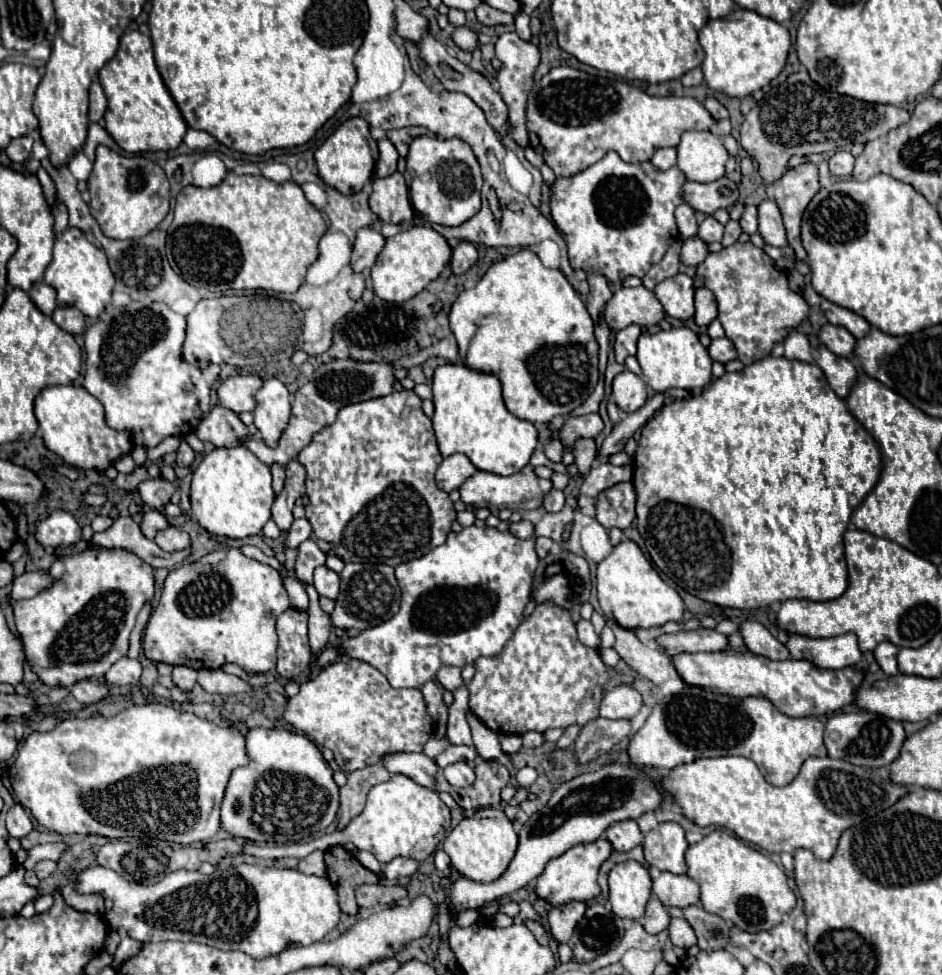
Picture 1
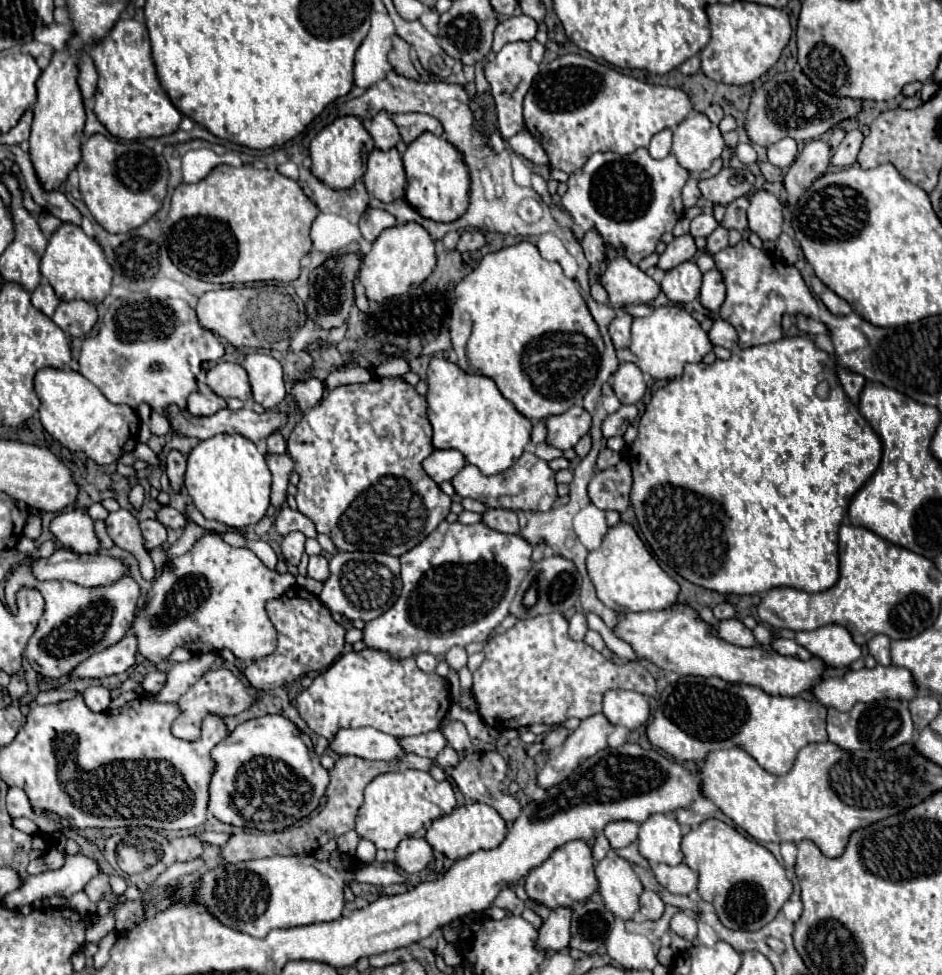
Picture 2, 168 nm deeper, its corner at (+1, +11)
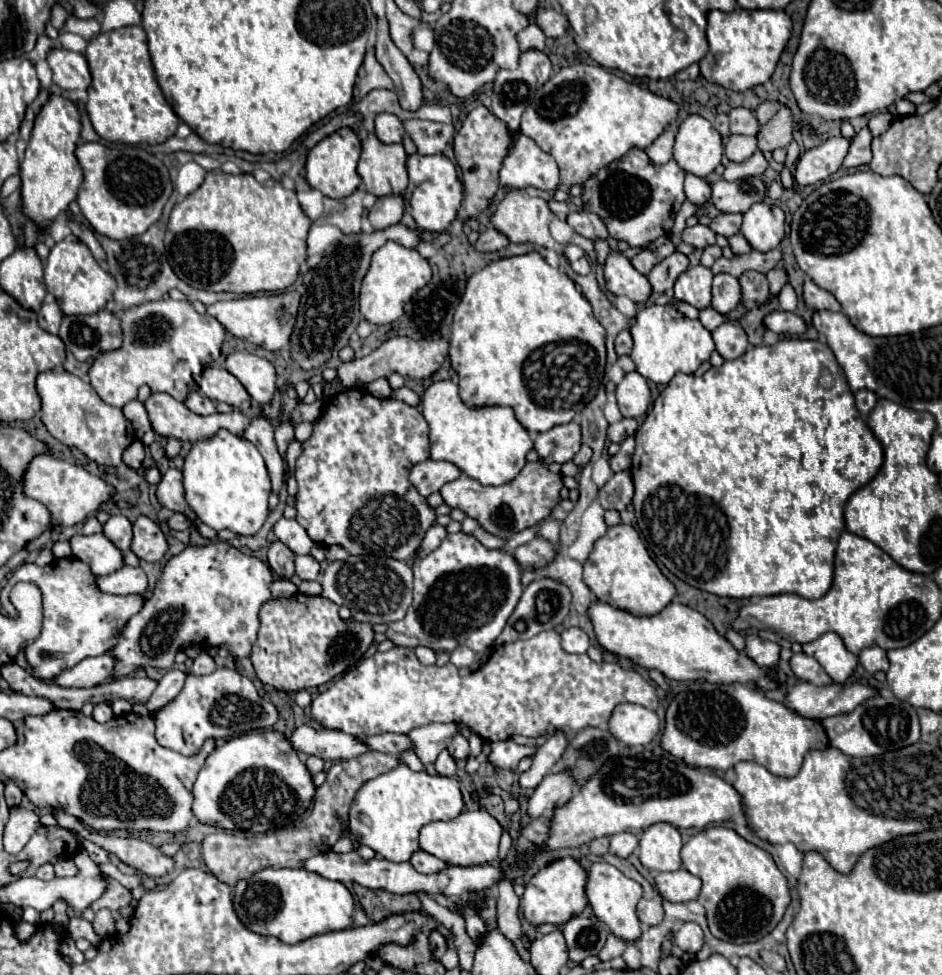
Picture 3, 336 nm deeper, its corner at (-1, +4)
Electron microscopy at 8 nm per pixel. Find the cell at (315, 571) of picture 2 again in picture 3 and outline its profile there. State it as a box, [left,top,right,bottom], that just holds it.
[295,555,319,581]

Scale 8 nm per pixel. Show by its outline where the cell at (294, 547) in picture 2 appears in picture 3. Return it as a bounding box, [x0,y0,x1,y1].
[267,541,295,579]

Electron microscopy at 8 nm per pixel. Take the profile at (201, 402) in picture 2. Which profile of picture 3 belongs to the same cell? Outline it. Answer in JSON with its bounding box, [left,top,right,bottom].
[185,391,215,415]

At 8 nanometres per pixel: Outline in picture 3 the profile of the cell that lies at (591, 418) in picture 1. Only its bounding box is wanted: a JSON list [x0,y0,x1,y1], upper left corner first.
[533,423,581,465]

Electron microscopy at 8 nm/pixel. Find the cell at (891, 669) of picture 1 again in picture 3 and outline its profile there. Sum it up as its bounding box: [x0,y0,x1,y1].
[857,647,889,673]

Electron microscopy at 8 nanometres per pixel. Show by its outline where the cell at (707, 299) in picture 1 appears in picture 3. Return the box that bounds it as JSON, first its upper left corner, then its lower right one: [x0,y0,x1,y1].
[713,273,741,315]

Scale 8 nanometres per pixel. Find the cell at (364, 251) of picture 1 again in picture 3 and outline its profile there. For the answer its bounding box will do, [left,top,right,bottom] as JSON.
[369,195,403,229]

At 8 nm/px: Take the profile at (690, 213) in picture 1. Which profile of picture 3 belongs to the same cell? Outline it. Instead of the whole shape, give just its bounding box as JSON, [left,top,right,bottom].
[685,173,711,207]

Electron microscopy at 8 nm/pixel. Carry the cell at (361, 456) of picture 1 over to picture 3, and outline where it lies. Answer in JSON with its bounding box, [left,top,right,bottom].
[295,389,435,561]

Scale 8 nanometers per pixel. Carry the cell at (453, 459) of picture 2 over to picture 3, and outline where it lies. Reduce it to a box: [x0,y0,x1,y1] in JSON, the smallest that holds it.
[409,459,461,497]

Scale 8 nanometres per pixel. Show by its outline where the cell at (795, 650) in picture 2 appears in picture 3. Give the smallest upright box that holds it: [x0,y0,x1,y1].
[791,653,831,685]

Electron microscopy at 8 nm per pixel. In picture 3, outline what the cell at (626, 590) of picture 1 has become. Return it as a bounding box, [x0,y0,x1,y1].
[583,523,675,613]

